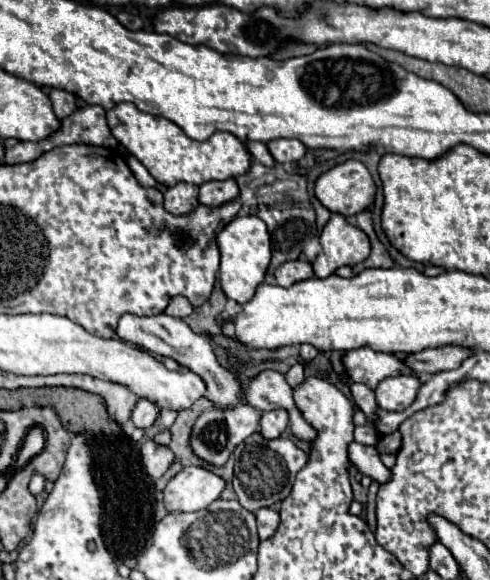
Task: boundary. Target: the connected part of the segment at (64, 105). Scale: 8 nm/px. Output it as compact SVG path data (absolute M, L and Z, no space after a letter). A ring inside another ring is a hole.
M52 89L50 91L50 101L52 101L52 107L54 107L54 113L58 119L64 119L68 117L72 111L76 111L76 97L68 91L62 91L62 89Z

